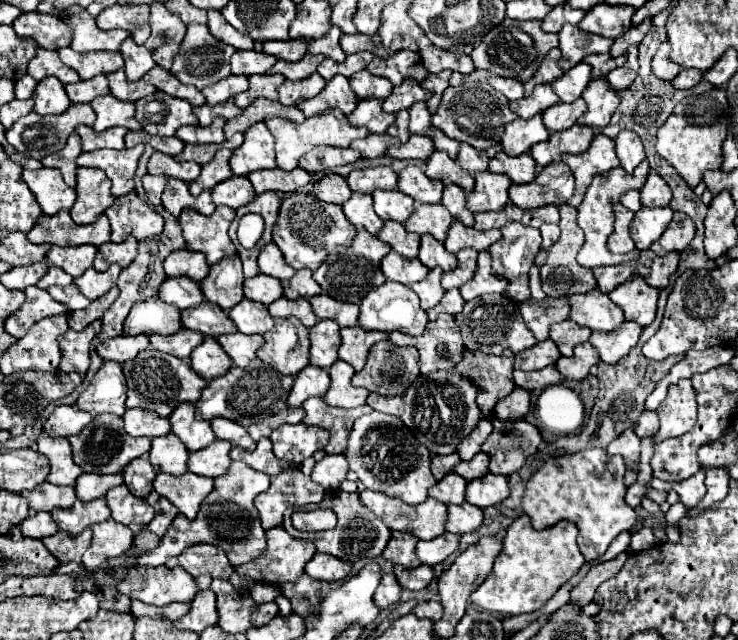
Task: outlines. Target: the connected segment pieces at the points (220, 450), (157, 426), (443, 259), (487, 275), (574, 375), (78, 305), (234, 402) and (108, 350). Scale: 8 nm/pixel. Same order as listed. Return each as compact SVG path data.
M214 440L210 448L202 448L202 452L194 452L188 458L188 470L198 476L222 476L230 466L230 448L232 444L226 440Z
M130 408L124 416L124 430L130 436L146 436L146 438L156 438L156 436L166 436L170 428L170 420L162 418L154 412L146 412L142 408Z
M422 236L420 238L420 254L418 254L420 262L428 268L436 268L440 266L444 272L448 270L454 270L458 260L454 254L450 254L446 248L444 248L444 242L440 240L434 240L432 236Z
M484 250L478 256L478 268L476 268L474 278L460 288L460 294L464 300L474 300L482 294L504 294L506 286L508 282L492 272L490 254Z
M584 342L584 344L578 344L578 346L574 348L574 356L572 356L572 358L564 358L564 356L562 356L562 358L556 362L556 368L558 368L558 372L560 372L564 378L582 380L582 378L588 376L590 368L592 368L594 364L598 364L598 354L596 354L596 350L594 350L588 342Z
M70 284L70 286L50 286L48 292L50 292L50 296L54 300L58 300L60 304L66 304L66 308L70 312L82 310L82 308L86 308L90 304L90 300L80 294L80 290L78 290L76 284Z
M232 366L226 376L214 378L212 382L206 384L206 388L202 390L200 400L194 404L198 418L202 420L212 420L212 418L228 418L234 420L242 426L250 426L256 422L262 422L266 416L272 416L280 410L286 408L286 398L292 390L294 378L280 374L278 370L270 368L270 374L266 372L266 368L258 366L256 370L242 370Z
M136 334L136 336L118 336L114 340L104 340L96 346L96 352L100 354L102 360L114 360L114 362L128 362L136 358L140 350L148 346L148 336L146 334Z

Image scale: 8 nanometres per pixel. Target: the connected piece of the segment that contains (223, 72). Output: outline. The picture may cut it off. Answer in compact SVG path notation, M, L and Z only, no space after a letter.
M188 24L186 26L186 34L184 40L180 44L178 54L174 56L174 64L170 68L170 72L188 86L196 86L196 88L204 88L208 84L214 84L222 78L226 78L230 74L230 58L236 52L236 48L230 48L228 44L222 44L220 40L214 40L214 36L208 32L208 26L204 24Z

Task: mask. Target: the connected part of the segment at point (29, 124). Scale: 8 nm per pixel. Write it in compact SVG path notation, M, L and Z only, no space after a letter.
M72 104L70 110L66 110L64 114L58 114L58 116L40 116L36 112L30 112L22 120L16 120L10 130L6 130L6 138L20 154L42 160L44 156L50 156L50 154L62 150L68 136L76 130L78 124L92 126L94 120L96 120L96 114L90 104Z

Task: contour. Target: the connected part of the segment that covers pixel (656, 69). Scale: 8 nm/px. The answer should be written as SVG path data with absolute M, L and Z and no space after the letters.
M664 42L664 44L660 44L656 56L652 58L652 72L660 80L664 80L664 82L672 82L678 76L678 72L680 72L680 66L674 64L674 62L670 62L668 54L670 54L670 44Z

